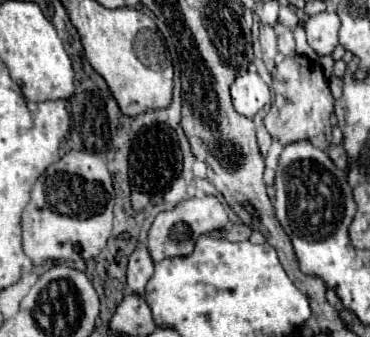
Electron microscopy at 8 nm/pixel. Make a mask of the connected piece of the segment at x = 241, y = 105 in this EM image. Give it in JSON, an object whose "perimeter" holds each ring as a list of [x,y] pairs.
{"perimeter":[[[249,71],[241,77],[235,77],[231,85],[231,97],[237,113],[253,117],[259,109],[263,109],[269,103],[271,93],[265,81],[257,75],[257,71]]]}

